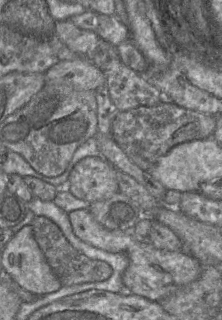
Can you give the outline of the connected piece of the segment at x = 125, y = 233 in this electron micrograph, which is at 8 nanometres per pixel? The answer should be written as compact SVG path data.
M88 208L74 210L68 216L72 230L79 239L107 252L126 253L139 239L133 229L109 230L103 227Z

